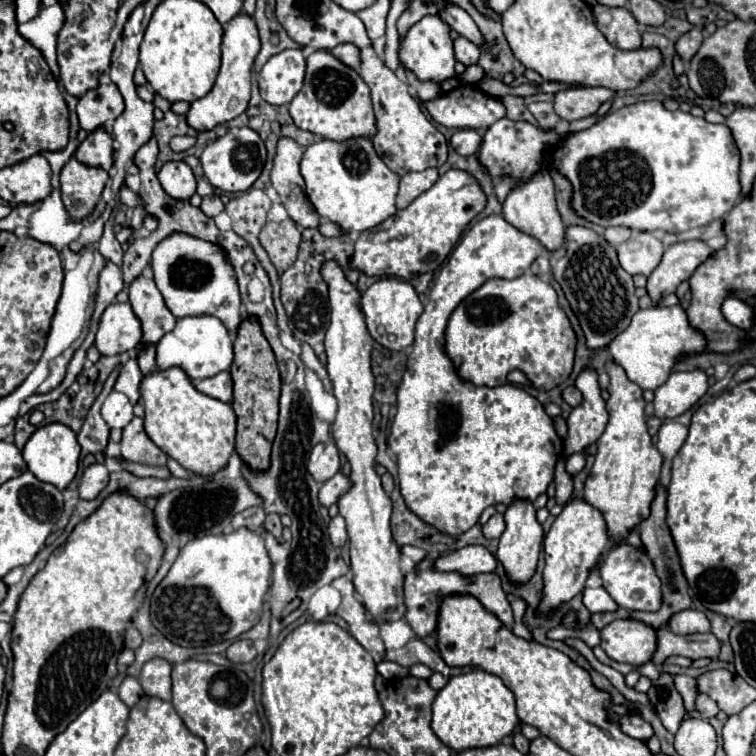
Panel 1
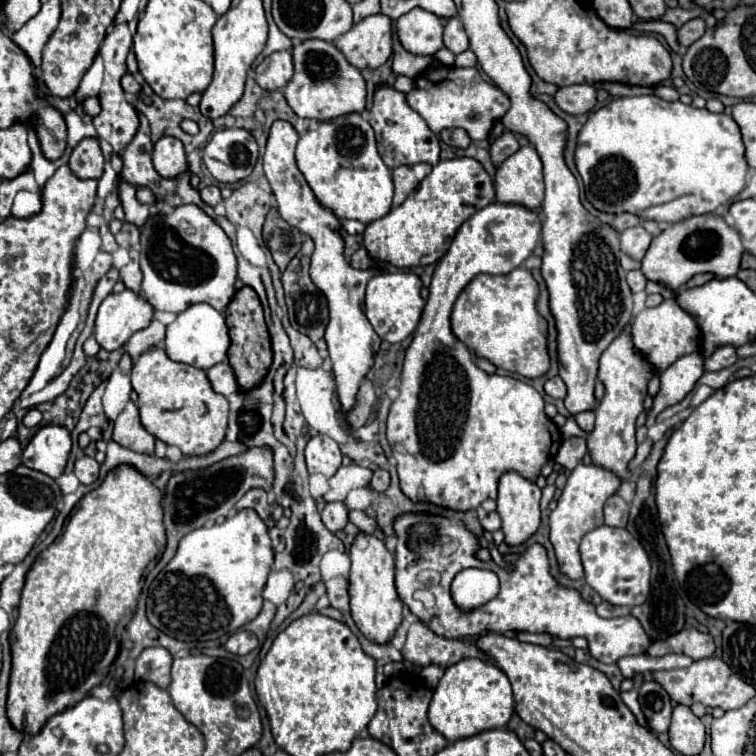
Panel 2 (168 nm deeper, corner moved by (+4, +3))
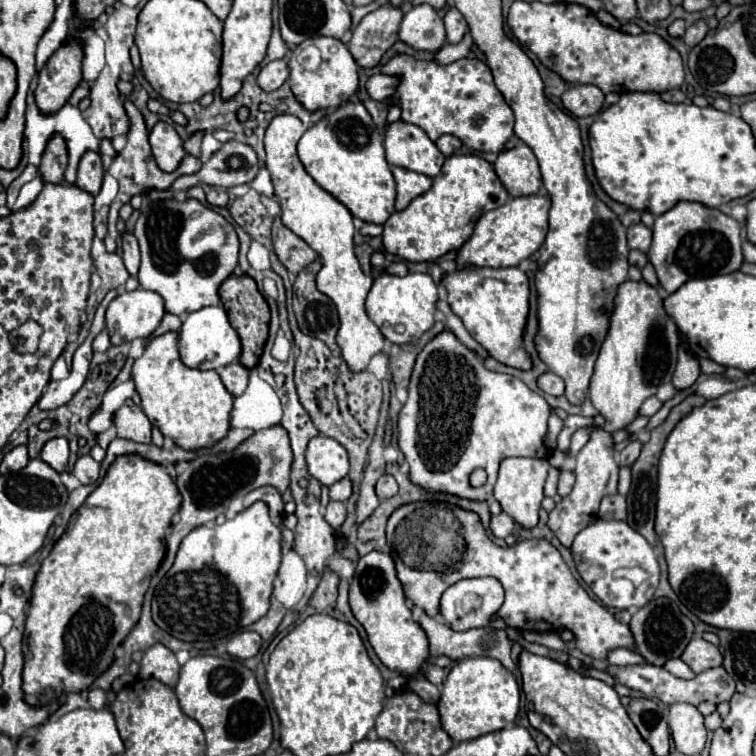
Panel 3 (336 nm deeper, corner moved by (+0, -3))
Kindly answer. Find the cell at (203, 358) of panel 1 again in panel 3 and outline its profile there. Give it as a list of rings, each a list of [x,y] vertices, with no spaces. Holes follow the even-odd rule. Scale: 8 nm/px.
[[[206,306],[200,308],[184,320],[180,332],[178,332],[178,350],[180,350],[180,360],[188,368],[198,368],[198,370],[220,370],[240,356],[240,338],[236,330],[228,322],[228,314],[222,306]]]

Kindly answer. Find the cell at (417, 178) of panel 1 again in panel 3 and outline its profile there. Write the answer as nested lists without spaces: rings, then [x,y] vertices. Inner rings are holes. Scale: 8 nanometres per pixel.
[[[394,166],[392,168],[394,180],[398,184],[398,196],[396,196],[396,210],[404,210],[416,196],[424,194],[432,186],[432,178],[426,174],[418,174],[412,170],[404,170]]]

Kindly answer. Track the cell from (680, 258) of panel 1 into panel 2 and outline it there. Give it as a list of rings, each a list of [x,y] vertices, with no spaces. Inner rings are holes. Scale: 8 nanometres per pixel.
[[[700,214],[666,226],[658,236],[652,238],[652,244],[642,260],[642,274],[664,288],[678,290],[696,274],[712,272],[722,278],[734,276],[740,270],[742,254],[744,250],[740,234],[728,226],[722,216]]]

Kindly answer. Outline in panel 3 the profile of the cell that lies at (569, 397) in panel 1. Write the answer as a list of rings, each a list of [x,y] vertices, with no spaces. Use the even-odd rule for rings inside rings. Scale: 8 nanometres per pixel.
[[[546,372],[538,378],[540,390],[544,390],[550,396],[564,396],[564,380],[552,372]]]

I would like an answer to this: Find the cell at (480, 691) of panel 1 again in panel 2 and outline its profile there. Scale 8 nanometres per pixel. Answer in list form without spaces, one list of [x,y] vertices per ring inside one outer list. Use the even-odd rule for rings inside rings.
[[[460,660],[448,666],[434,690],[428,720],[450,742],[474,736],[484,730],[504,728],[512,716],[514,698],[508,676],[494,664],[484,660]]]

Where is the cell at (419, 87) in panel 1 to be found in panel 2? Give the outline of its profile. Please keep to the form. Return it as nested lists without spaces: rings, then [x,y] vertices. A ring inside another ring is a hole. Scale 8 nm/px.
[[[384,14],[366,16],[336,40],[348,62],[358,70],[382,66],[392,54],[392,20]]]

